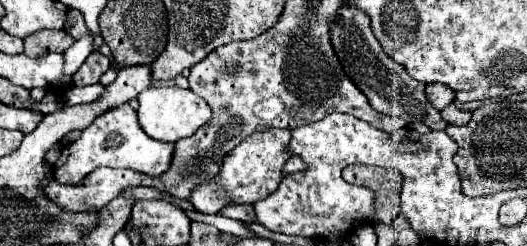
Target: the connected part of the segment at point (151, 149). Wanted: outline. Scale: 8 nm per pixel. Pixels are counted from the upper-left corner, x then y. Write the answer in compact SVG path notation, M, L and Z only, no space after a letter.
M124 104L120 108L114 108L98 116L86 130L82 130L82 136L78 140L62 148L60 158L54 164L54 178L60 184L78 184L88 176L88 172L96 170L98 166L132 168L150 176L160 176L168 170L172 152L174 152L174 144L148 138L148 134L140 128L138 116L132 110L132 106Z

